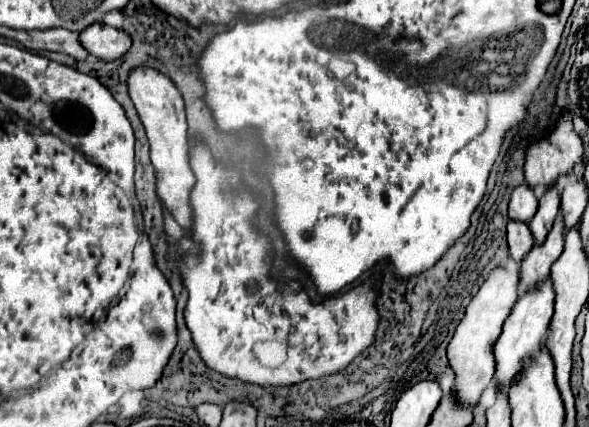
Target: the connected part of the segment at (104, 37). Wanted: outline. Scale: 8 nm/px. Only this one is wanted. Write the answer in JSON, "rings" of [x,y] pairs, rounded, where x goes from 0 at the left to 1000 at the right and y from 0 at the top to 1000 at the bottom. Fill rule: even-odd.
{"rings":[[[156,56],[156,66],[146,66],[146,75],[136,80],[136,103],[149,126],[177,145],[190,145],[217,122],[221,84],[180,56]]]}

